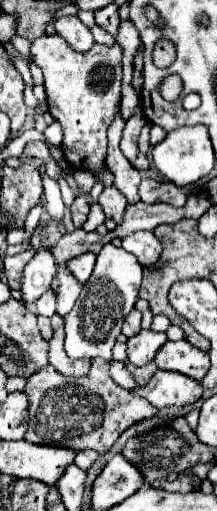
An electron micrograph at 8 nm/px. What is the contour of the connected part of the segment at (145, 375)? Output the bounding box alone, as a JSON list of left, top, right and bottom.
[127,362,157,386]

